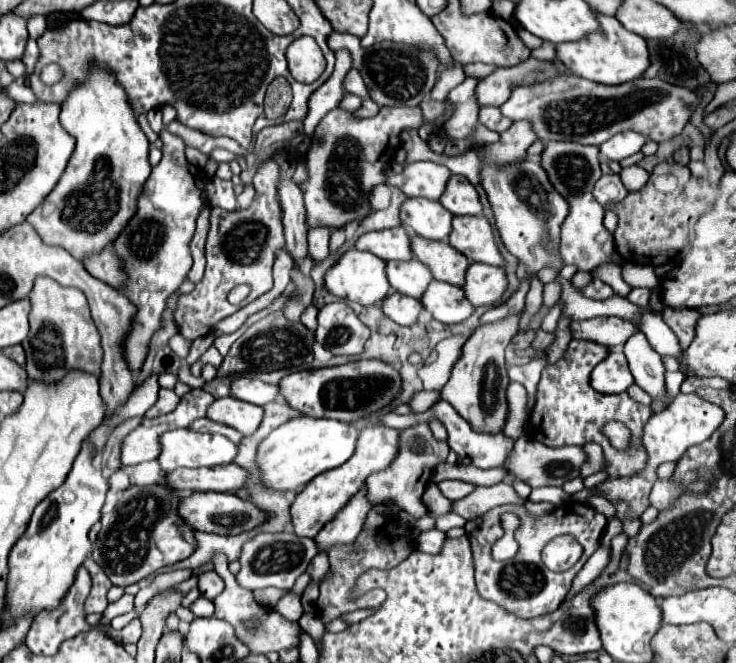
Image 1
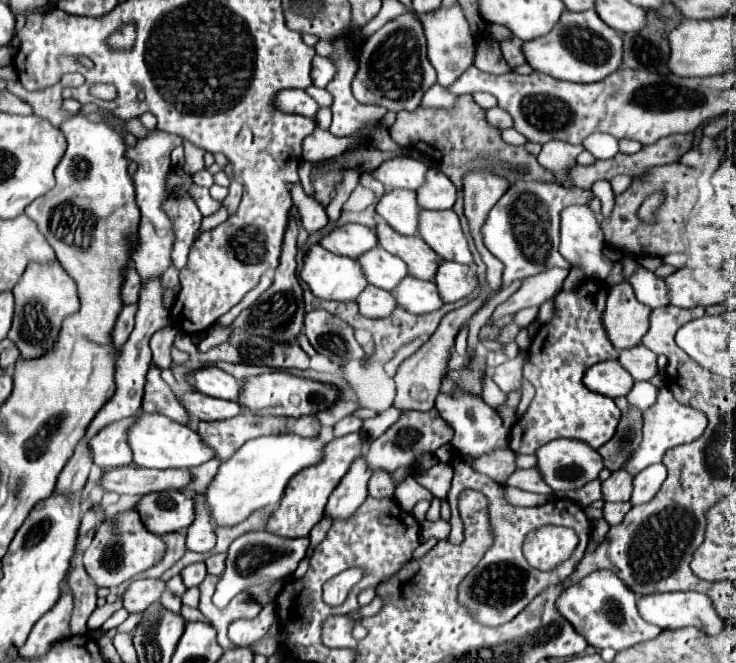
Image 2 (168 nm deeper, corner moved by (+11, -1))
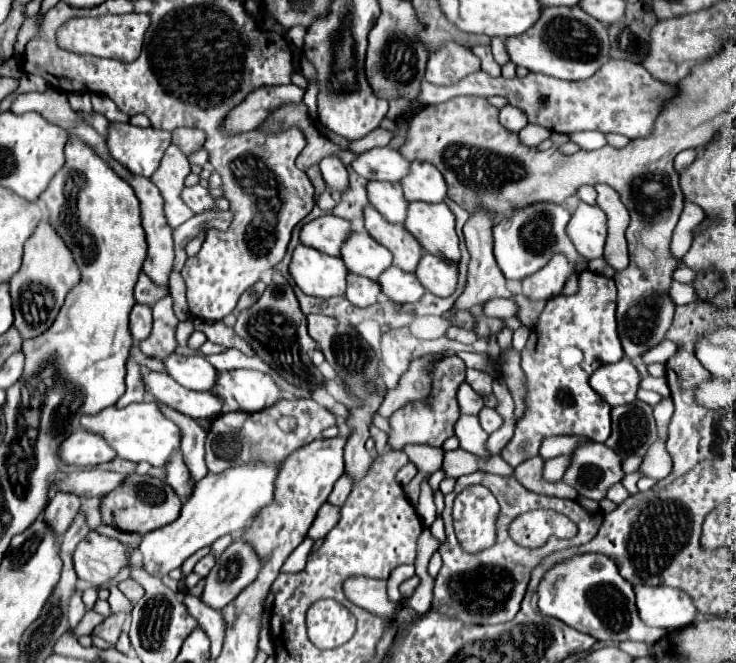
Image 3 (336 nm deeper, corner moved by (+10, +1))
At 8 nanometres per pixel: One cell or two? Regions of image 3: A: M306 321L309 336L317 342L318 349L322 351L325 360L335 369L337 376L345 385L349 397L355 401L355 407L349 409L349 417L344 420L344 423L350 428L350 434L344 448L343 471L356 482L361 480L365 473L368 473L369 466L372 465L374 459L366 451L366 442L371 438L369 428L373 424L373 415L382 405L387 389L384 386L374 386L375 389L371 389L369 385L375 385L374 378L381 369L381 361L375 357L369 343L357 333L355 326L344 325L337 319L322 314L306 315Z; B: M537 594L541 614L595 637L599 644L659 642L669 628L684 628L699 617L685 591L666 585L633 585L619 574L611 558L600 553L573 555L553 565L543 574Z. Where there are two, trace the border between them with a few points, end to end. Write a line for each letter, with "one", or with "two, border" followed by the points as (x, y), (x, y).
A: one
B: two, border (634, 585), (632, 588), (638, 616), (648, 626), (660, 627), (666, 630)

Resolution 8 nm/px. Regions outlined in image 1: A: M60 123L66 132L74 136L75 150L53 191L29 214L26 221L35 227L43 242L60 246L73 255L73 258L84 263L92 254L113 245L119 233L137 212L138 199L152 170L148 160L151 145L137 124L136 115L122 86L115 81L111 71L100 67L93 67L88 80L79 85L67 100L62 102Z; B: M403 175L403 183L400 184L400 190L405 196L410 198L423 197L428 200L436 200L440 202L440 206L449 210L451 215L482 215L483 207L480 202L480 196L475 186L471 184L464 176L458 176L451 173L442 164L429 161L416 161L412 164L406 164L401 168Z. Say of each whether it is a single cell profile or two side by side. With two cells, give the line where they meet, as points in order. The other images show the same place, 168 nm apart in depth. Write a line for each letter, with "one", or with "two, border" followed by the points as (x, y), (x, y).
A: one
B: two, border (453, 174), (447, 180), (438, 200)

